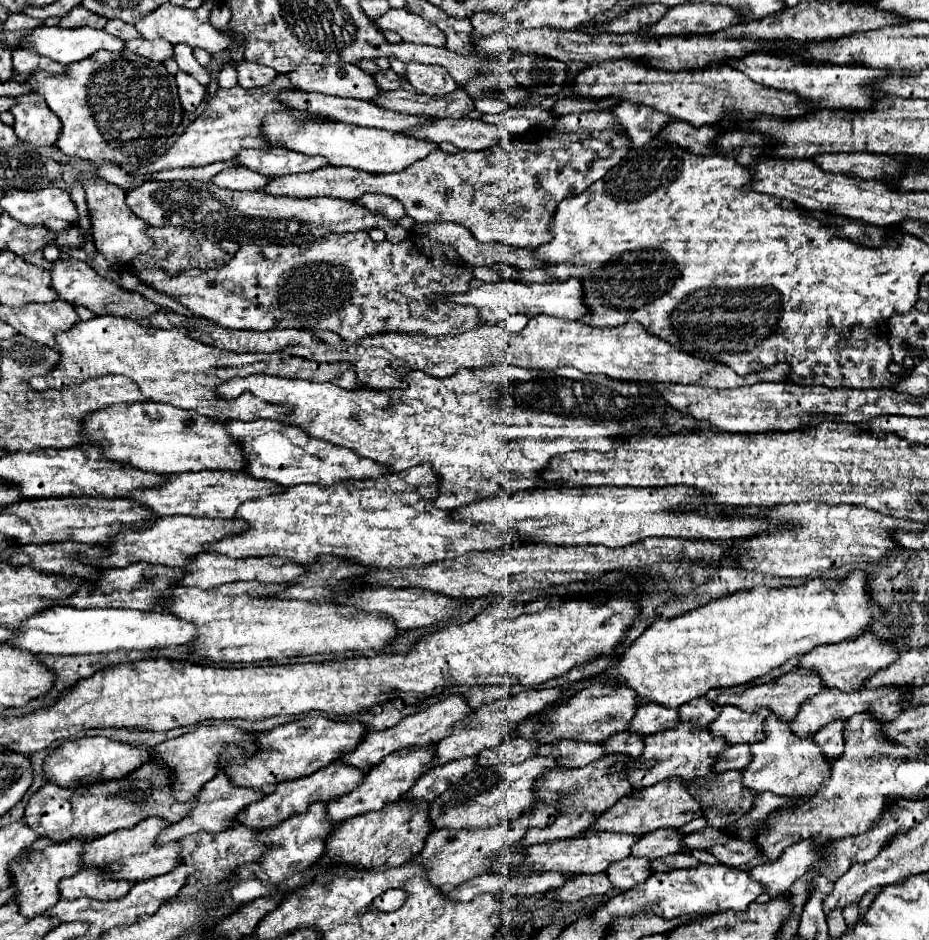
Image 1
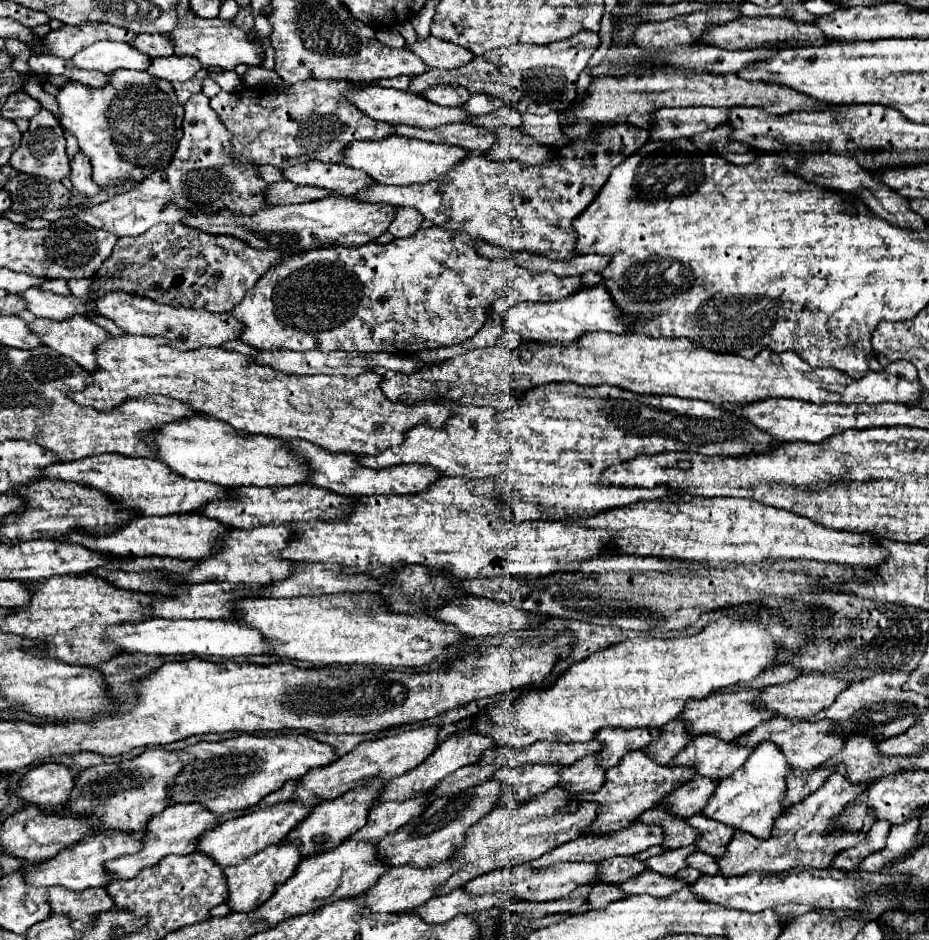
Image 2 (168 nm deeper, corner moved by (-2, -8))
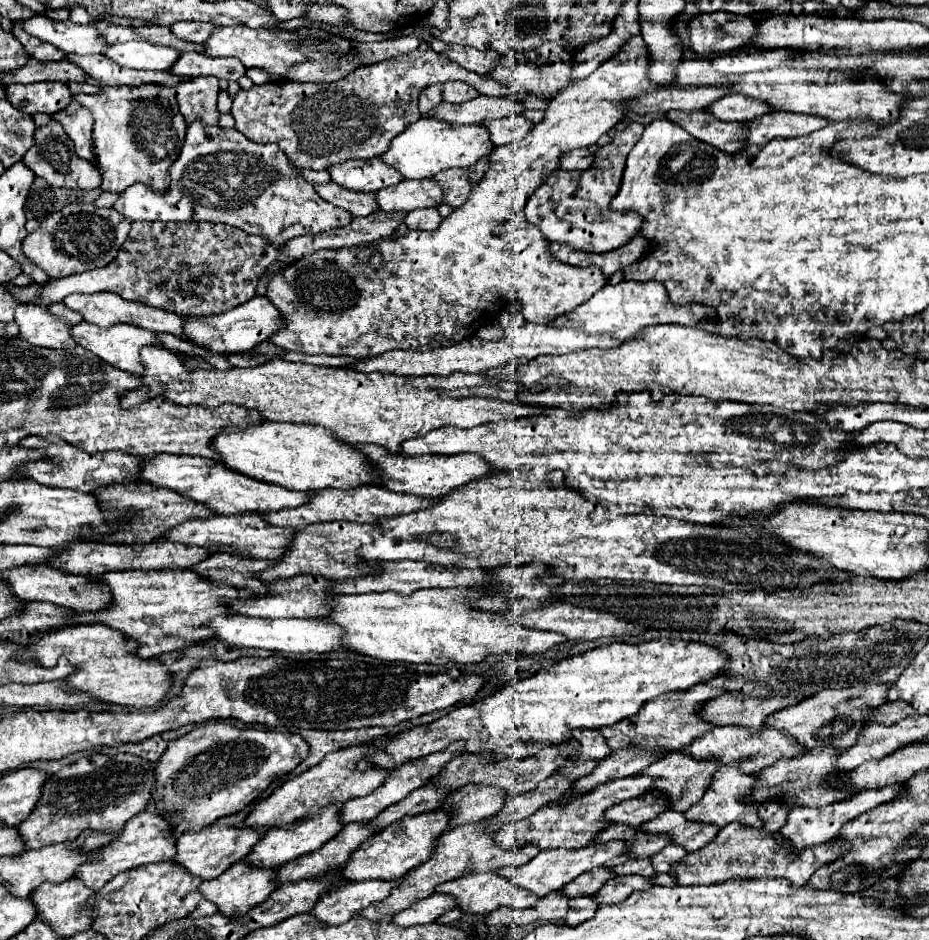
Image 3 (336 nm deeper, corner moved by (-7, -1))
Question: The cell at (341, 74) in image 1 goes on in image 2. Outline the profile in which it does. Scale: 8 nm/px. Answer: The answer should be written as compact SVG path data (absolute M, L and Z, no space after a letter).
M368 85L366 89L352 89L348 93L348 101L358 105L362 113L366 113L368 117L376 121L388 121L392 125L410 125L410 127L422 127L422 129L434 129L436 125L450 125L450 123L466 123L466 117L470 117L470 113L462 107L438 107L426 101L422 95L384 89L380 85Z

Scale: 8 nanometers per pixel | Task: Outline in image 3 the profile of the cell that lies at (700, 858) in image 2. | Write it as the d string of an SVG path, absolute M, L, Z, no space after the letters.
M671 844L653 856L653 866L657 872L669 872L671 866L675 866L675 862L683 860L683 856L687 856L687 850L683 846Z

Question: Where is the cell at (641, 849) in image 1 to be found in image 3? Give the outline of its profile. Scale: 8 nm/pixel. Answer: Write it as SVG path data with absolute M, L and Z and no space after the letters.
M597 866L593 870L587 870L587 874L581 874L579 878L575 878L575 882L569 882L563 888L563 894L567 894L569 898L575 898L579 894L597 894L601 890L601 886L615 878L615 870L607 868L607 866Z

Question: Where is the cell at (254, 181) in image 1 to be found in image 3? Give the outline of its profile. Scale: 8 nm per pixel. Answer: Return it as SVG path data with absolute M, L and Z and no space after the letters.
M335 182L327 184L315 184L315 190L321 194L323 200L351 212L353 216L367 216L377 208L375 204L375 194L363 194L363 192L351 192L347 188L341 188Z

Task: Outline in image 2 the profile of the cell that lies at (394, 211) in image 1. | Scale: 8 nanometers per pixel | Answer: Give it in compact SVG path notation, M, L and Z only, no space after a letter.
M400 207L396 211L396 219L392 221L392 235L394 237L410 237L420 229L422 221L424 221L424 217L416 209Z

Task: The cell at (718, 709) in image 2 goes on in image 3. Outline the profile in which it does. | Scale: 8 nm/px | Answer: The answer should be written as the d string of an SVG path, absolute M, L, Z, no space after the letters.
M697 684L691 690L687 690L687 694L675 694L675 698L653 698L651 702L647 702L647 706L643 706L643 710L639 710L637 716L631 716L631 718L615 722L611 726L605 726L605 728L601 728L601 732L613 750L625 748L627 744L639 744L643 748L659 746L659 748L667 748L667 750L679 750L679 748L689 746L701 734L715 730L715 724L703 720L699 710L711 698L717 698L723 692L725 692L723 688L713 688L709 684Z

